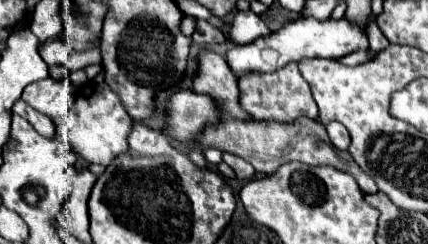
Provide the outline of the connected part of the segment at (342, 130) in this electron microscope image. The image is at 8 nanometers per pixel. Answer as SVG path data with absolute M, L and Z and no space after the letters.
M336 121L328 123L326 131L328 131L328 137L330 137L330 141L332 141L332 145L336 149L348 149L350 135L348 135L348 131L346 131L346 127L342 123L336 123Z

